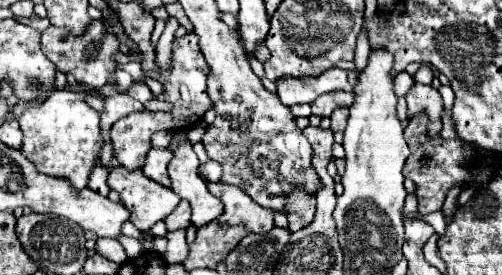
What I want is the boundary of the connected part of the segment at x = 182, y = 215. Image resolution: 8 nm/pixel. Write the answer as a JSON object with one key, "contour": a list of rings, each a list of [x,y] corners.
{"contour":[[[182,200],[178,204],[178,208],[164,220],[166,222],[166,230],[172,232],[172,230],[178,230],[178,228],[188,228],[190,224],[190,204],[186,204],[186,200]]]}

